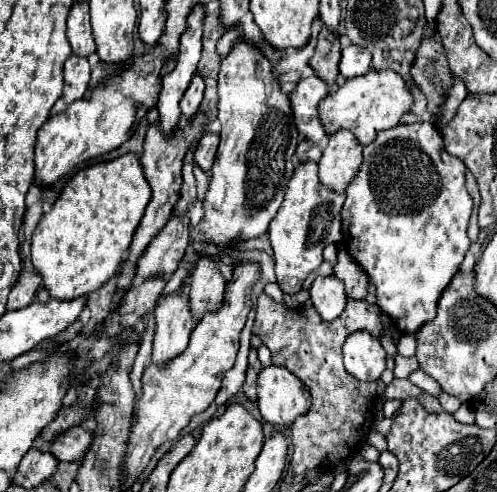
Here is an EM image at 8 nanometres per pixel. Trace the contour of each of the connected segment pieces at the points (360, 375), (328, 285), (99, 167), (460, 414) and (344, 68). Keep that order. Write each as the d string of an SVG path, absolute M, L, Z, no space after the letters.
M355 331L343 345L345 369L361 381L377 381L385 371L385 357L381 343L367 331Z
M335 275L315 277L315 281L313 281L311 289L309 289L309 295L311 295L313 307L327 321L339 317L341 311L345 309L345 303L347 303L343 281L337 279Z
M127 153L119 159L97 163L81 169L61 191L53 209L45 213L33 233L31 241L31 259L33 267L39 271L45 289L55 299L75 299L85 293L97 291L111 277L119 273L121 263L129 255L129 245L139 227L145 207L151 199L151 189L145 181L141 161L135 153Z
M463 403L455 413L453 413L455 419L459 419L461 423L475 423L475 415L473 415L473 409L469 407L469 403Z
M345 45L341 51L339 61L339 73L345 79L353 79L359 75L365 75L371 69L371 53L357 45Z

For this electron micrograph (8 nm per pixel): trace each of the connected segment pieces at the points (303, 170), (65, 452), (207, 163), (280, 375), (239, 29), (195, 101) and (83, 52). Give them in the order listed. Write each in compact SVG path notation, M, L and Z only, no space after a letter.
M313 161L299 163L287 185L285 199L279 213L269 225L271 247L275 253L277 283L285 293L297 293L309 273L319 269L323 263L321 251L329 243L341 241L341 209L345 193L337 193L325 187L317 177L317 165Z
M71 429L71 433L63 433L59 441L51 447L51 453L59 461L83 461L93 445L95 431L93 429Z
M205 133L195 149L195 163L207 173L213 165L213 157L217 153L217 145L219 145L219 135L217 133Z
M265 367L257 379L257 405L265 421L291 425L309 409L309 389L287 367Z
M237 24L234 29L227 31L217 43L217 52L220 58L227 56L231 50L232 43L244 34L242 24Z
M193 75L189 89L185 91L185 95L181 99L181 113L183 113L185 121L191 121L195 117L195 113L199 111L199 105L203 101L203 89L205 89L203 79L199 75Z
M89 3L73 5L67 19L67 37L75 55L87 57L95 53L95 41L93 41L91 23L89 23Z

